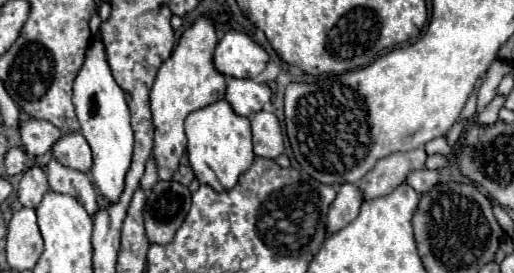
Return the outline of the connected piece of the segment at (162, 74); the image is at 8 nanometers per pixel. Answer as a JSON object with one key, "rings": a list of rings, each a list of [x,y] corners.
{"rings":[[[199,16],[179,38],[171,58],[163,62],[157,72],[153,90],[151,90],[151,112],[155,124],[155,148],[153,156],[157,160],[159,178],[171,180],[175,170],[179,168],[179,160],[187,148],[187,138],[183,132],[183,120],[189,112],[209,106],[225,96],[225,76],[217,72],[213,64],[213,52],[217,46],[217,30],[215,22],[209,16]]]}

